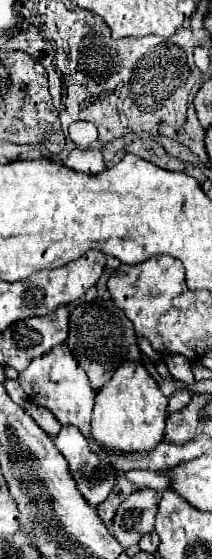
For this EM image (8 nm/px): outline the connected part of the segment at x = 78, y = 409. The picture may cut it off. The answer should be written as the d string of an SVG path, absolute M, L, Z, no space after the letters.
M66 344L54 346L48 354L36 358L28 366L28 370L20 372L18 382L24 388L28 400L40 402L44 408L48 408L56 416L56 420L60 424L64 424L64 426L72 424L72 426L80 428L80 432L86 438L94 440L94 436L90 432L90 416L92 416L92 406L94 406L96 390L92 390L88 374L80 368L80 364L76 362L76 358L72 356L72 352L68 350Z

